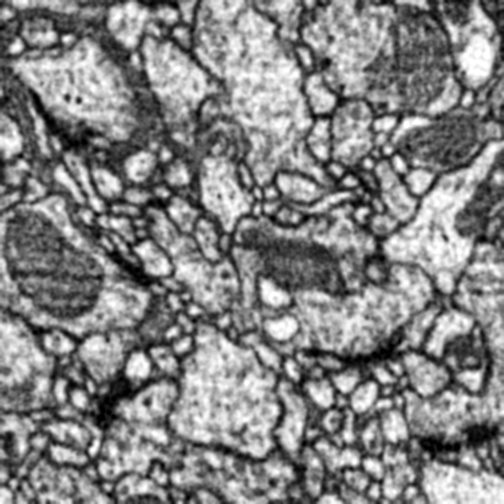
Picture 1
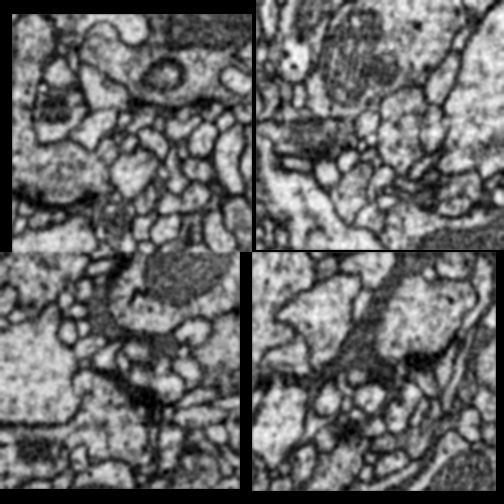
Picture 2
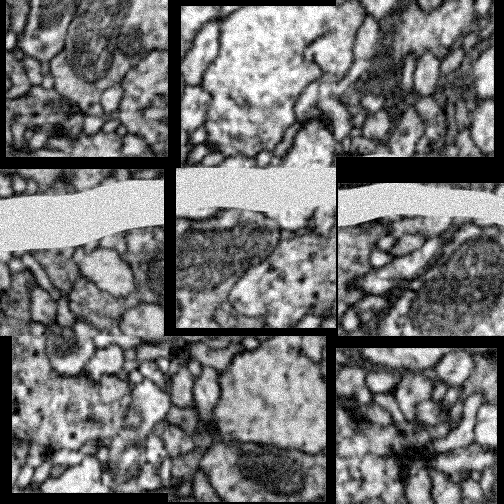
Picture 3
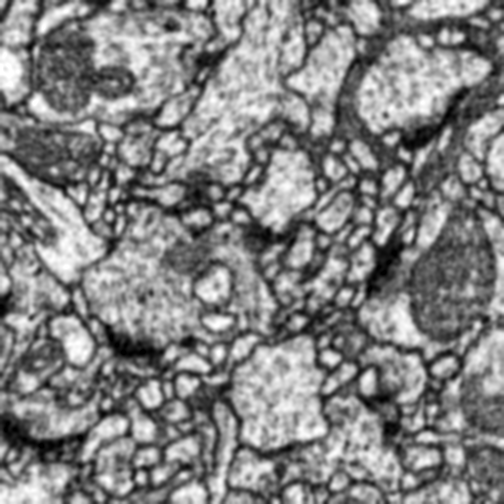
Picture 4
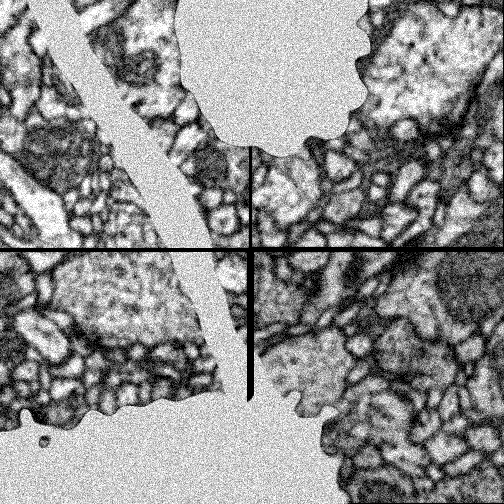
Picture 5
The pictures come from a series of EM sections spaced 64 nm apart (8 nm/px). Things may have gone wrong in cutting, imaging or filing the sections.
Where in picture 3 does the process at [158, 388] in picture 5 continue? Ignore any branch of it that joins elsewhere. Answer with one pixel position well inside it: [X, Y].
[182, 387]

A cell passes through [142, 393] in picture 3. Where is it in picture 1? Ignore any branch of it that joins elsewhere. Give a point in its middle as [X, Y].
[393, 426]

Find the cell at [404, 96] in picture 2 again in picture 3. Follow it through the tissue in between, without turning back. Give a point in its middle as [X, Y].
[153, 77]

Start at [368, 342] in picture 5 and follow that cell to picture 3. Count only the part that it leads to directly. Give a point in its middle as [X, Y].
[313, 341]

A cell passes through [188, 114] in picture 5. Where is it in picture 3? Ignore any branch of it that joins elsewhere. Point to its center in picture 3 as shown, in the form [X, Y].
[206, 50]

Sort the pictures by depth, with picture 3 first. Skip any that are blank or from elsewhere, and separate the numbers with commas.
3, 2, 1, 4, 5

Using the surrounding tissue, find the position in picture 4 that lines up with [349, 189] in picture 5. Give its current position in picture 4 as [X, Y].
[338, 195]

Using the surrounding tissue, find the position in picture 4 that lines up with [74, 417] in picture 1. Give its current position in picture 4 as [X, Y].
[428, 434]

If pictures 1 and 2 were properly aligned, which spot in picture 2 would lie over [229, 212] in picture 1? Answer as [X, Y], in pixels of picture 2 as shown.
[267, 447]

